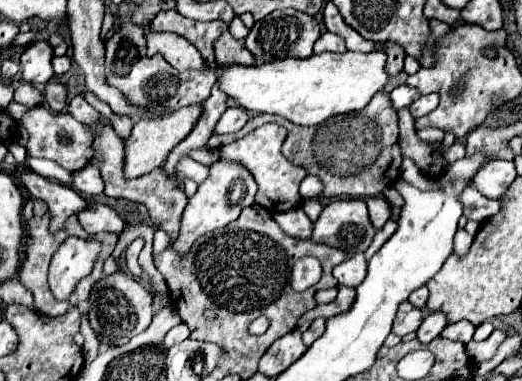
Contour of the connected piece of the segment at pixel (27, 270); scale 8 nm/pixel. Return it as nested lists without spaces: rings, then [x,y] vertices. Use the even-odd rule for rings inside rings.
[[[47,211],[46,215],[44,215],[42,219],[36,219],[36,217],[28,219],[28,233],[30,233],[30,237],[28,237],[28,243],[26,243],[26,259],[22,261],[22,267],[20,267],[18,279],[22,281],[22,285],[26,285],[26,287],[34,293],[36,307],[38,307],[42,313],[46,313],[46,315],[50,315],[50,317],[60,317],[62,313],[66,313],[66,309],[70,309],[70,307],[78,307],[82,301],[86,301],[86,299],[88,299],[92,285],[102,277],[102,265],[104,265],[104,261],[110,257],[110,253],[114,251],[114,247],[116,247],[116,243],[118,243],[118,235],[116,235],[116,233],[98,233],[95,236],[96,240],[104,243],[104,251],[100,253],[100,257],[98,257],[98,261],[96,261],[96,265],[94,265],[94,269],[96,269],[96,271],[92,271],[92,275],[90,275],[90,277],[86,277],[86,279],[82,279],[82,281],[78,283],[76,291],[72,293],[72,297],[70,297],[68,301],[56,301],[56,299],[54,299],[54,295],[50,293],[50,287],[48,287],[48,265],[50,265],[50,259],[52,259],[52,255],[56,253],[58,245],[60,245],[66,237],[70,237],[70,235],[86,237],[86,231],[78,225],[76,215],[72,215],[70,216],[70,219],[66,221],[66,225],[64,225],[64,229],[62,229],[62,231],[58,231],[58,233],[50,233],[50,219],[49,211]]]

